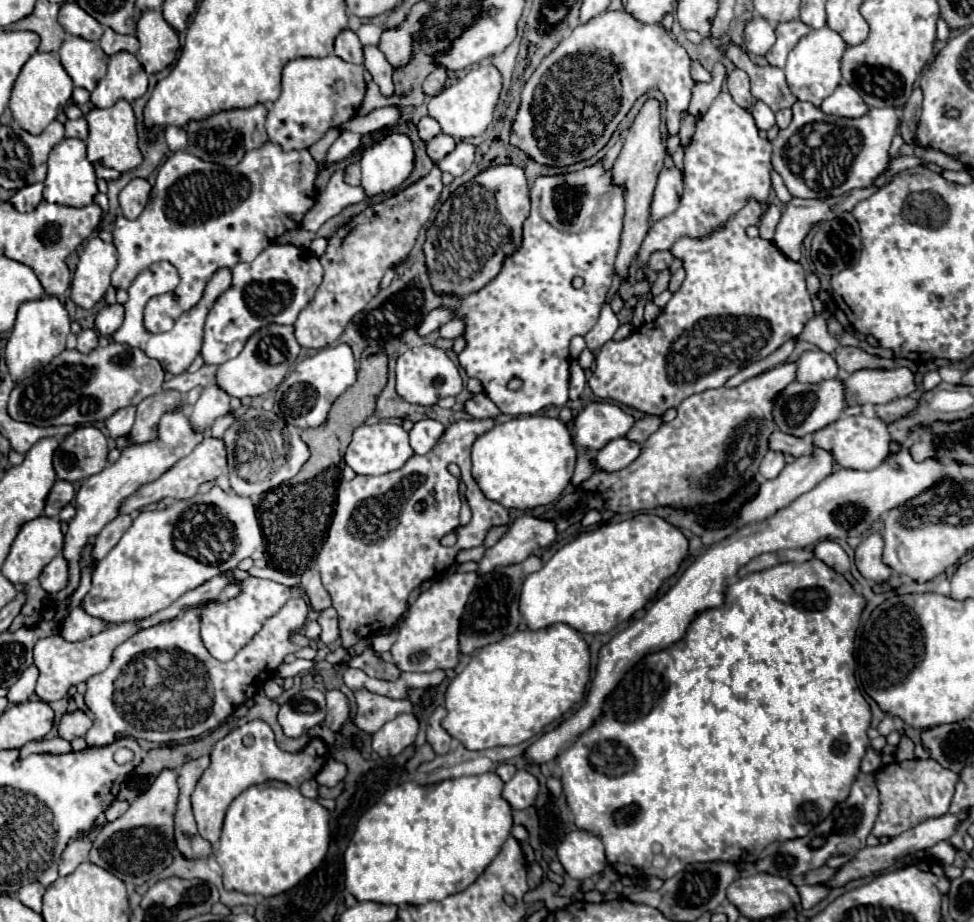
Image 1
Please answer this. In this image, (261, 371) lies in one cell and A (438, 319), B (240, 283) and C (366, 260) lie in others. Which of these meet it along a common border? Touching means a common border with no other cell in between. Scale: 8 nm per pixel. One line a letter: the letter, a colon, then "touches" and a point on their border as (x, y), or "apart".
A: apart
B: touches (251, 335)
C: touches (297, 338)

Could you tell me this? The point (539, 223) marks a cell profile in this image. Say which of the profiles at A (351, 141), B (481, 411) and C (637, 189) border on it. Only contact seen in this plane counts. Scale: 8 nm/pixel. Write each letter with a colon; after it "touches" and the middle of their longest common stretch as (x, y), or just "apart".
A: apart
B: touches (493, 402)
C: touches (622, 221)

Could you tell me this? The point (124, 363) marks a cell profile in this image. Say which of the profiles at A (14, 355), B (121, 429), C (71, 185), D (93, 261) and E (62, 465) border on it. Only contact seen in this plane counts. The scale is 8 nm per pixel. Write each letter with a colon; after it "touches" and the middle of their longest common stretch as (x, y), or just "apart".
A: touches (43, 366)
B: touches (119, 409)
C: apart
D: apart
E: touches (85, 424)

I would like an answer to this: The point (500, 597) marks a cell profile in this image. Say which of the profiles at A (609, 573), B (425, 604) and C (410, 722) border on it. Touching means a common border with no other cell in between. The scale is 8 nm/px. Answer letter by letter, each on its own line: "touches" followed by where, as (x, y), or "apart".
A: touches (521, 590)
B: touches (461, 616)
C: apart

